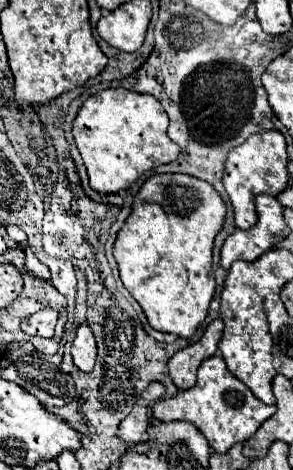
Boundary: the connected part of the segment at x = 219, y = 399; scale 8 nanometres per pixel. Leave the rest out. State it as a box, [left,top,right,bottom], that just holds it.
[152,356,276,452]

